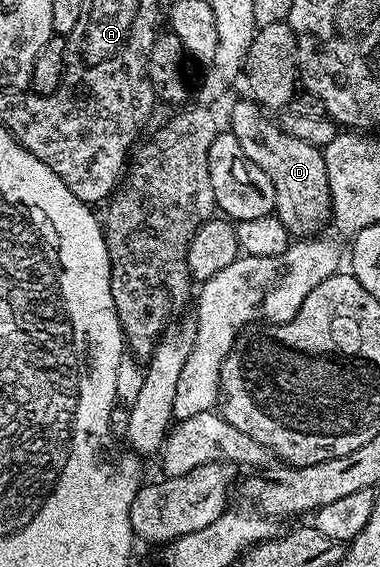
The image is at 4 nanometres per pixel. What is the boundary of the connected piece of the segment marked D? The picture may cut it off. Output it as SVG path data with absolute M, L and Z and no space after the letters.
M246 98L242 100L230 112L229 131L234 133L235 138L240 142L240 146L244 146L244 154L248 154L248 158L252 158L252 162L256 162L256 166L260 166L260 170L264 170L264 174L268 174L268 178L272 178L272 190L274 191L274 211L273 215L278 217L280 222L284 222L284 226L290 231L291 237L306 238L311 235L310 232L310 212L314 212L318 208L318 204L322 206L330 203L330 187L328 186L328 178L326 177L326 158L325 155L316 146L308 146L308 142L300 142L300 138L292 138L281 126L272 125L266 121L267 113L254 102L253 99Z

